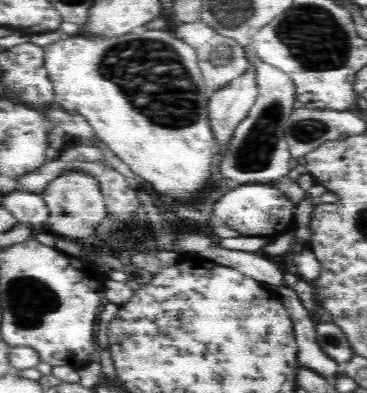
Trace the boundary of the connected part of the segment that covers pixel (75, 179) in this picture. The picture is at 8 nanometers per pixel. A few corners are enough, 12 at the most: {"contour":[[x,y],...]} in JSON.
{"contour":[[71,171],[49,182],[46,224],[89,237],[106,217],[95,177]]}

